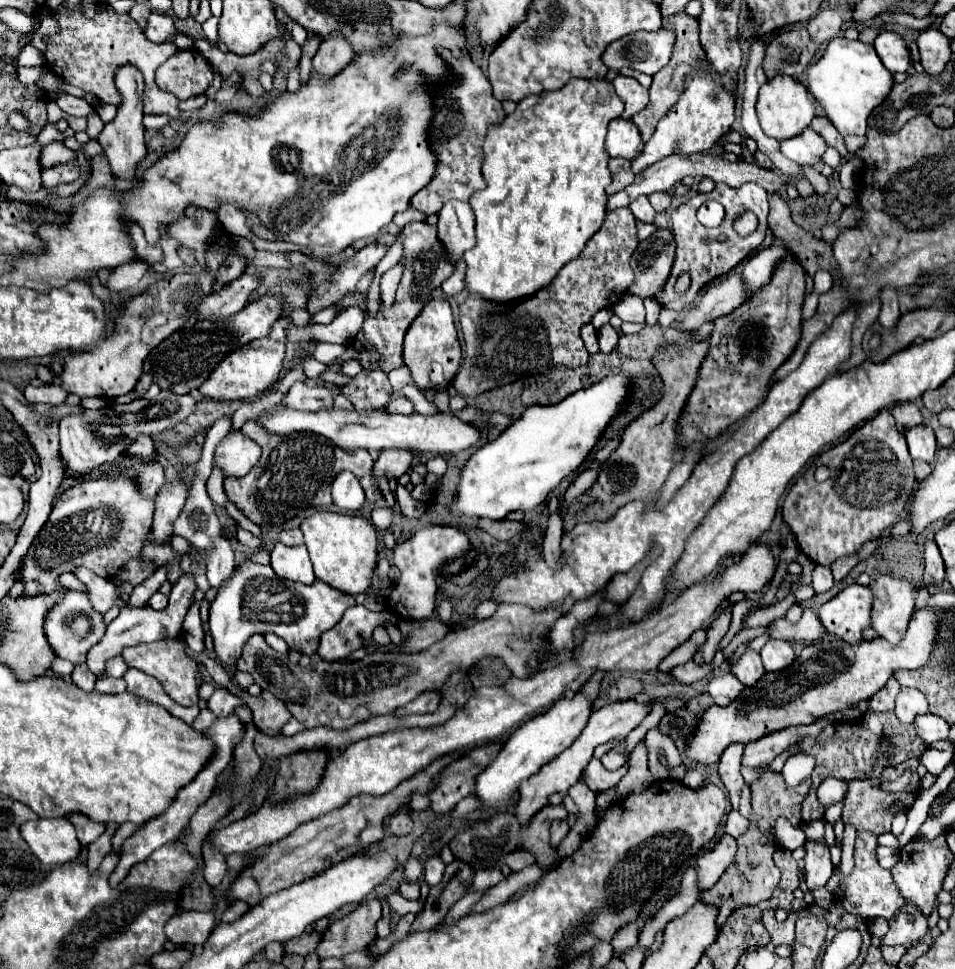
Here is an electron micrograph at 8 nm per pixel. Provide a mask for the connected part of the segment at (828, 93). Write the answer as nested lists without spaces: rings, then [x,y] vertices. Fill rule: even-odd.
[[[832,38],[824,56],[808,68],[808,92],[818,100],[828,120],[838,128],[842,136],[864,136],[866,120],[870,112],[888,96],[892,88],[892,74],[884,70],[872,44],[848,38]]]

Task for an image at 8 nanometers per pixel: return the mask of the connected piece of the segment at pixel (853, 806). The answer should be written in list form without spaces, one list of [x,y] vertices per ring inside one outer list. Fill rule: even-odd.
[[[874,778],[852,780],[844,796],[842,822],[852,824],[857,832],[870,831],[874,826],[880,826],[882,834],[890,832],[894,814],[908,808],[908,796],[908,792],[898,796],[880,792]]]

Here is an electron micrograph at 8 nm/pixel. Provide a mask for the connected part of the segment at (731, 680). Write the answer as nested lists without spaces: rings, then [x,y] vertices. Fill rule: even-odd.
[[[724,674],[724,676],[714,676],[708,684],[708,694],[712,696],[714,704],[718,706],[728,706],[742,690],[742,684],[734,674]]]

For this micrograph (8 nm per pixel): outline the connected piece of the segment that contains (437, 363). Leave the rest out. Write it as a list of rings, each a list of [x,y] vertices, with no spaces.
[[[432,298],[424,304],[422,312],[414,318],[414,322],[410,324],[404,336],[404,364],[410,368],[418,388],[442,390],[456,376],[460,360],[462,360],[462,348],[460,348],[456,324],[454,324],[452,308],[448,300]]]

